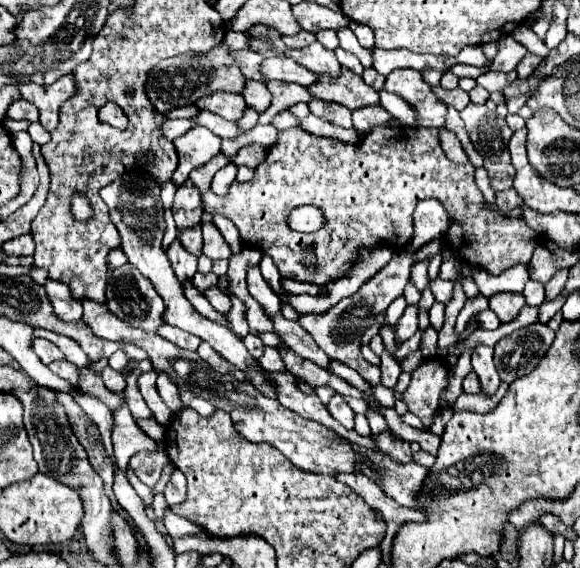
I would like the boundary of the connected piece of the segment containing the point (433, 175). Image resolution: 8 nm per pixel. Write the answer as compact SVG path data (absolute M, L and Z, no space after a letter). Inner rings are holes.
M377 126L355 146L339 142L335 138L313 136L301 128L289 128L285 132L279 132L277 142L269 148L265 162L255 168L255 176L249 182L233 182L225 198L215 196L213 192L203 194L203 206L233 220L245 246L255 246L263 254L271 256L275 266L279 268L279 274L297 282L331 282L339 278L339 274L345 274L345 270L351 268L355 250L359 246L389 242L395 248L403 248L413 236L413 210L417 202L425 198L437 198L449 210L451 230L447 230L447 240L453 252L457 252L469 266L483 268L491 274L501 274L511 266L529 264L533 240L537 240L539 234L531 230L523 218L501 218L499 212L487 210L483 194L473 182L473 174L475 168L471 162L451 164L441 148L439 130L435 128ZM299 204L319 206L329 222L313 234L293 232L287 226L287 216Z

